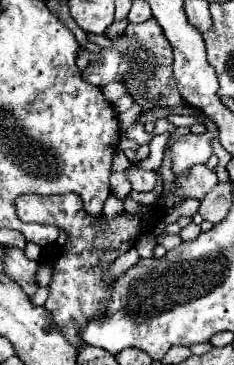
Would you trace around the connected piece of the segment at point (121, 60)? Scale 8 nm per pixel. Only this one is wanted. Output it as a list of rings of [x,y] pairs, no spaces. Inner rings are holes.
[[[150,18],[148,22],[142,22],[142,24],[128,24],[124,34],[110,38],[110,40],[112,40],[112,46],[100,50],[102,60],[92,62],[82,72],[86,82],[90,82],[92,86],[106,86],[110,82],[120,82],[128,94],[132,90],[138,90],[154,106],[162,106],[162,108],[166,108],[166,106],[174,108],[174,106],[184,104],[184,100],[172,86],[174,84],[172,46],[166,40],[162,28],[158,26],[158,22],[154,18]]]

